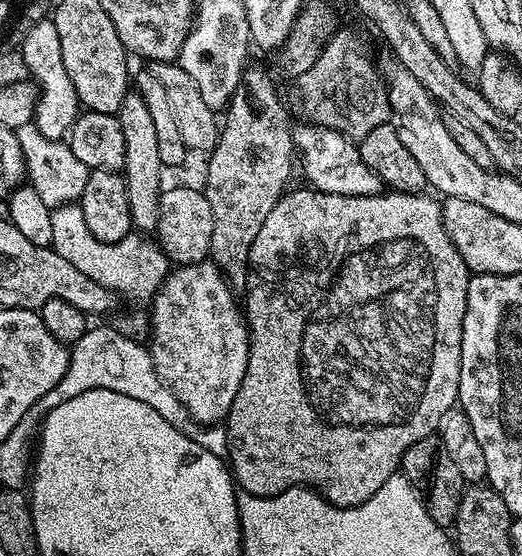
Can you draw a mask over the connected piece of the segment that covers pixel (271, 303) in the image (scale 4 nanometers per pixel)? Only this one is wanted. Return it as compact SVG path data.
M290 188L290 189L287 189L287 191L286 191L286 193L285 193L285 194L283 194L283 196L282 196L282 199L280 199L280 200L279 200L279 201L278 201L278 203L277 203L277 204L276 204L276 208L272 208L272 212L268 212L268 220L264 220L264 224L263 224L263 226L262 226L262 227L261 227L261 228L260 228L260 232L256 232L256 240L252 240L252 252L251 252L251 253L250 253L250 272L249 272L249 275L248 275L248 285L247 285L247 286L246 286L246 287L245 287L245 290L244 290L244 293L246 293L246 306L245 306L245 302L244 302L244 317L245 317L245 319L246 319L246 321L247 321L247 323L248 323L248 329L249 329L249 332L250 332L250 355L249 355L249 356L248 356L248 368L247 368L247 369L246 369L246 371L245 371L245 372L244 372L244 380L243 380L243 381L242 381L242 383L241 383L241 384L240 384L240 392L236 392L236 400L232 400L232 408L231 408L231 409L230 409L230 415L228 415L228 416L227 416L227 417L226 417L226 420L225 420L225 423L224 423L224 429L225 429L225 431L226 431L226 444L227 444L227 447L228 447L228 455L229 455L229 454L230 454L230 458L229 458L229 457L228 457L228 466L229 466L229 469L230 469L230 470L231 470L231 471L232 471L232 477L233 477L233 479L234 479L234 481L235 481L235 483L237 483L237 485L238 485L238 486L239 486L239 487L241 487L241 489L242 489L242 490L243 490L243 491L245 491L245 493L248 493L248 494L255 494L255 495L256 495L256 496L260 496L260 497L261 497L261 498L267 498L267 497L268 497L268 496L276 496L276 495L277 495L277 494L279 494L279 493L280 493L280 492L284 492L284 491L285 491L285 490L291 490L291 489L292 489L292 488L296 488L296 487L297 487L297 486L305 486L305 487L307 487L307 488L313 488L313 489L315 489L315 490L317 490L317 491L318 491L318 493L319 493L319 494L321 494L321 495L322 495L322 497L323 497L323 498L325 498L325 499L326 499L326 501L328 501L328 502L331 502L331 504L332 504L332 505L333 505L333 506L358 506L358 505L359 505L359 504L361 504L361 502L367 502L367 500L369 500L369 498L371 498L371 497L372 497L372 496L376 496L376 492L380 492L380 488L384 488L384 484L385 484L385 483L386 483L386 481L387 481L387 480L388 480L388 479L390 479L390 477L392 477L392 475L394 475L394 474L396 474L396 473L399 473L399 470L400 470L400 467L401 467L401 464L402 464L402 457L403 457L403 456L404 456L404 452L408 452L408 448L412 448L412 444L416 444L416 440L424 440L424 439L425 439L425 438L428 438L428 437L431 437L431 435L433 435L433 434L434 434L434 433L435 433L435 431L437 431L437 430L434 430L434 429L436 429L436 428L437 428L437 426L438 426L438 425L440 425L440 424L441 424L441 422L442 422L442 417L444 417L444 416L445 416L445 414L446 414L446 413L448 413L448 412L449 412L449 410L450 410L450 409L452 409L452 408L453 408L453 409L455 409L455 406L456 406L456 403L457 403L457 400L458 400L458 381L459 381L459 380L460 380L460 344L461 344L461 343L462 343L462 329L463 329L463 328L464 328L464 312L465 312L465 311L466 311L466 301L467 301L467 300L468 300L468 284L469 284L469 283L470 283L470 280L471 280L471 277L472 277L472 271L471 271L471 270L470 270L470 269L469 269L469 268L467 268L467 267L466 267L466 265L465 265L465 264L464 264L464 260L463 260L463 259L462 259L462 257L461 257L461 256L460 256L460 252L456 252L456 244L452 244L452 240L451 240L451 239L450 239L450 237L449 237L449 236L448 236L448 232L447 232L447 231L446 231L446 229L445 229L445 228L444 228L444 220L443 220L443 219L442 219L442 208L441 208L441 205L439 205L439 203L438 203L438 202L437 202L437 201L436 201L436 202L435 202L435 203L434 203L434 202L433 202L433 200L432 200L432 199L430 199L430 198L426 198L426 197L427 197L427 195L426 195L426 194L425 194L425 193L421 193L421 194L399 194L399 193L397 193L397 192L383 192L383 193L381 193L381 194L373 194L373 195L372 195L372 196L340 196L340 195L339 195L339 194L326 194L326 193L324 193L324 191L323 191L323 190L316 190L316 189L313 189L313 188L305 188L305 189L306 189L306 190L294 190L294 188Z

